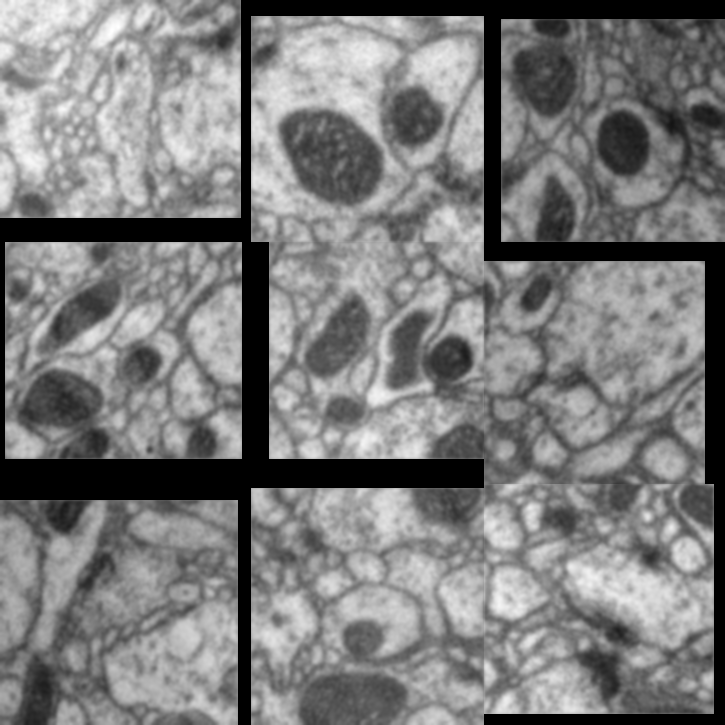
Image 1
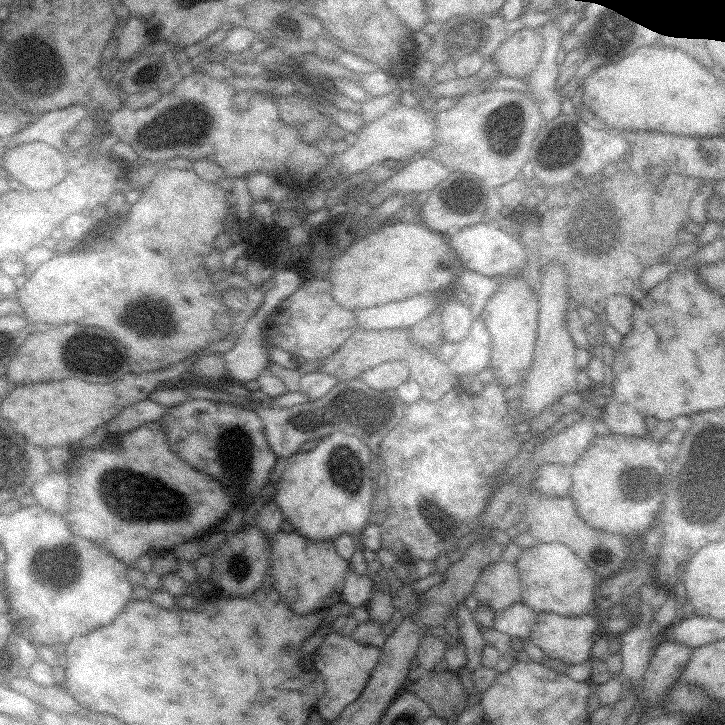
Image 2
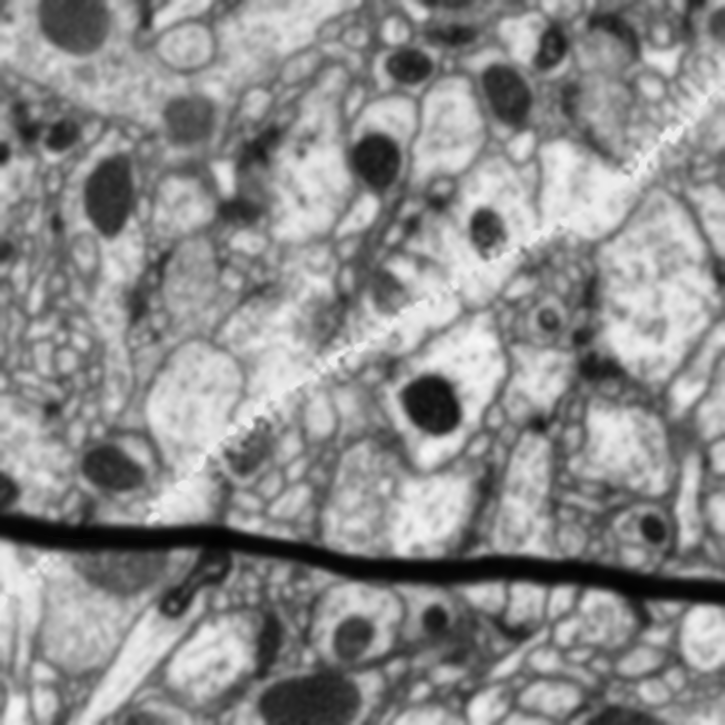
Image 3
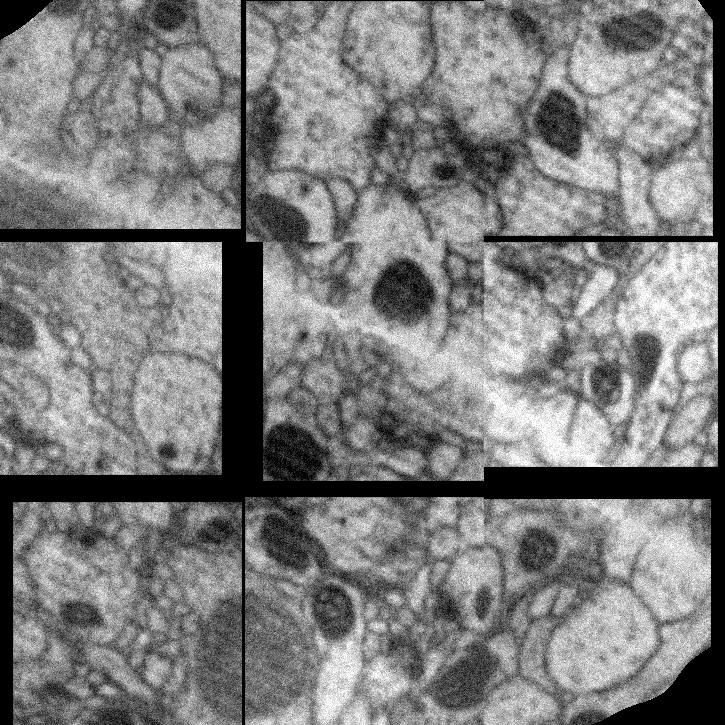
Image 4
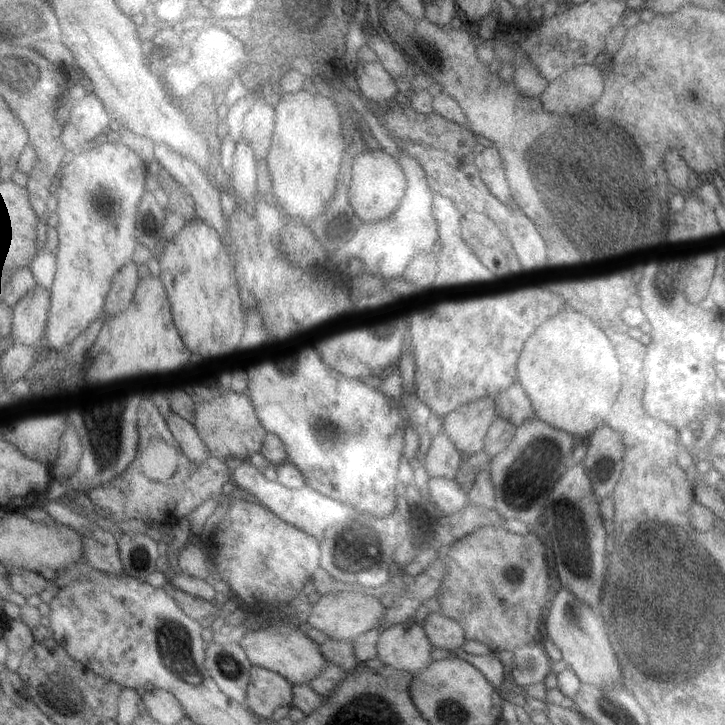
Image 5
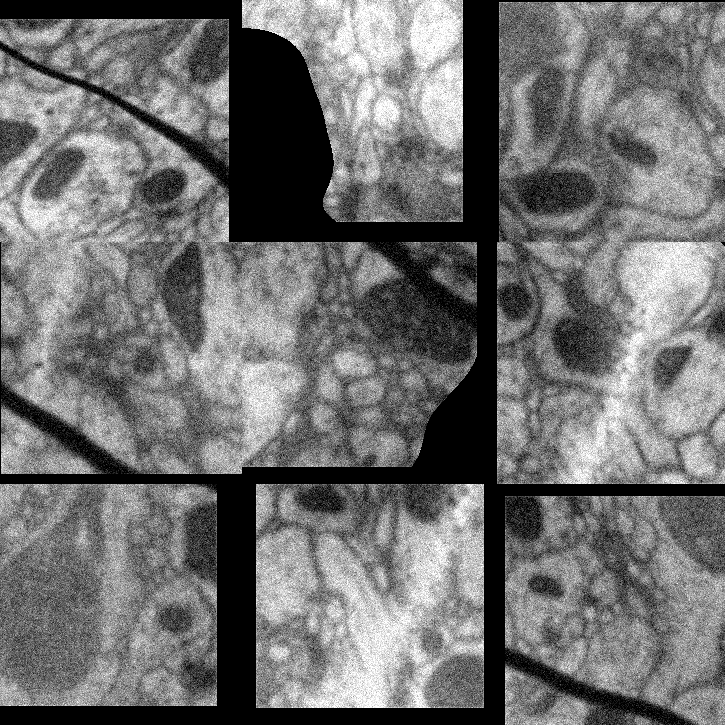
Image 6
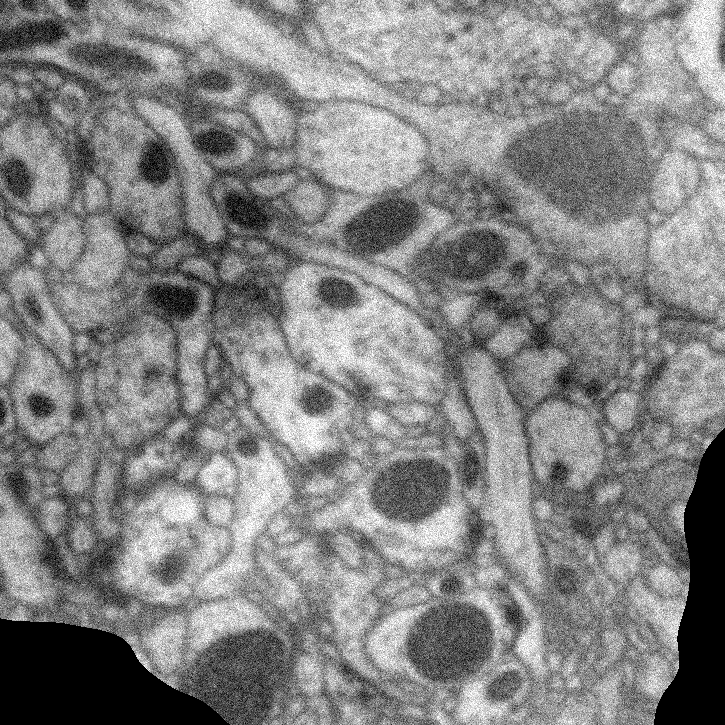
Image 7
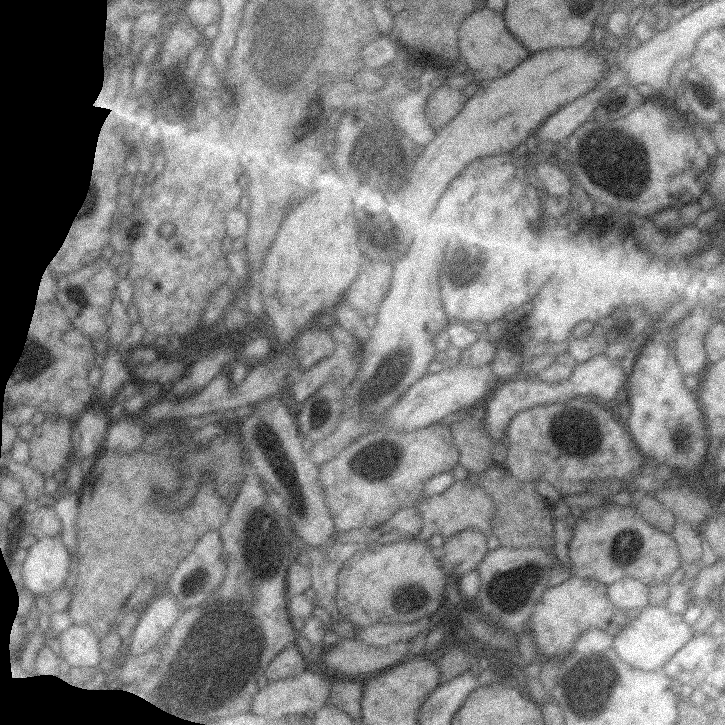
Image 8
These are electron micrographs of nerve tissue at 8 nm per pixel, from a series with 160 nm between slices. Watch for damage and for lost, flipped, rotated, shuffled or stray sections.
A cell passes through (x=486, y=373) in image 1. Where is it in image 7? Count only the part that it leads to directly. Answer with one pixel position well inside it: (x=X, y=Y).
(x=217, y=475)

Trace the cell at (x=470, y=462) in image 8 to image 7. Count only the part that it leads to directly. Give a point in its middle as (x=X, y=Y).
(x=168, y=256)

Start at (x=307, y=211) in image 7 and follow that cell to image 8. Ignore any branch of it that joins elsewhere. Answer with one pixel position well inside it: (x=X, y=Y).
(x=372, y=284)

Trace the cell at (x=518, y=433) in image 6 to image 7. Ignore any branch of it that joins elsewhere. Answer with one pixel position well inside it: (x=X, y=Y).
(x=105, y=256)

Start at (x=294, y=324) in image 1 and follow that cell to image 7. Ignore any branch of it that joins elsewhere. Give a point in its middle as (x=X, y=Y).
(x=355, y=148)

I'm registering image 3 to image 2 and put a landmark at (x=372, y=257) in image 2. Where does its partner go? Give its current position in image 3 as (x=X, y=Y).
(x=185, y=386)

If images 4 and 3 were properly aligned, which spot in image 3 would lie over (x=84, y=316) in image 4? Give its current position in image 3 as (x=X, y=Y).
(x=169, y=257)

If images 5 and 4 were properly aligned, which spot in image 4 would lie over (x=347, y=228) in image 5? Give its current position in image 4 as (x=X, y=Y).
(x=232, y=91)

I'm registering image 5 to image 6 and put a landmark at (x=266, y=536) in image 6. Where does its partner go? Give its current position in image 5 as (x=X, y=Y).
(x=345, y=170)

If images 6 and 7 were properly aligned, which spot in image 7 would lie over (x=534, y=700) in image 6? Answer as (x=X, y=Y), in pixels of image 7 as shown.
(x=489, y=11)

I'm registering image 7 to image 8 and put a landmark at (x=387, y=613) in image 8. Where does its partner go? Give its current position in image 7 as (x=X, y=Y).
(x=6, y=154)

